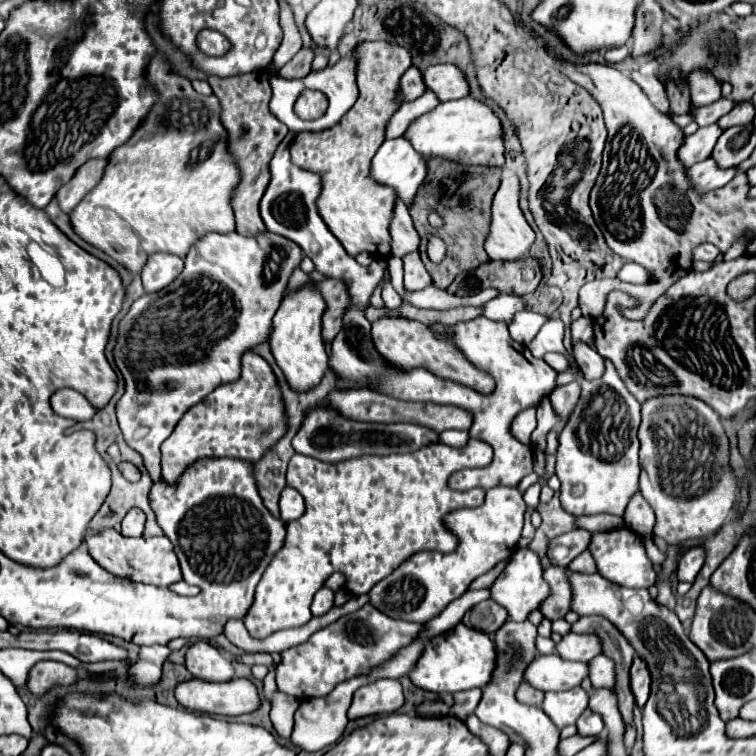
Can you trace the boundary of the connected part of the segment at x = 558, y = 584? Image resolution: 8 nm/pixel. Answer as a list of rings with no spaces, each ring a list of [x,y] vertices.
[[[547,567],[543,571],[543,579],[551,585],[551,597],[543,603],[543,617],[549,621],[563,619],[571,611],[573,591],[563,567]]]

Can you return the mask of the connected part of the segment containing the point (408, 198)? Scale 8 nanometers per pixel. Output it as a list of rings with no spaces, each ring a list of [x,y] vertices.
[[[405,137],[385,139],[371,161],[371,175],[381,185],[397,189],[407,207],[413,205],[417,189],[427,179],[427,163]]]

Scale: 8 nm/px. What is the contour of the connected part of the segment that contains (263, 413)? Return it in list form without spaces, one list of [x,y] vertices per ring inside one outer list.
[[[247,351],[243,355],[241,377],[217,387],[199,405],[193,405],[179,421],[173,435],[163,441],[161,477],[165,483],[175,485],[197,459],[205,457],[235,457],[257,463],[287,433],[287,429],[289,419],[271,365],[261,355]]]

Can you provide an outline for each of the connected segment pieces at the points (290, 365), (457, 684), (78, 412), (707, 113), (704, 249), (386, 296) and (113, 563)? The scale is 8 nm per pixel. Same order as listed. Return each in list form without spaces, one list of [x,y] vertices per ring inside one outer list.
[[[309,281],[301,289],[295,289],[293,293],[285,295],[281,307],[273,317],[273,333],[269,337],[269,345],[279,367],[283,369],[287,381],[295,391],[309,391],[311,387],[315,387],[329,367],[325,341],[321,337],[321,317],[325,307],[327,305],[321,291]]]
[[[459,623],[455,629],[437,635],[425,645],[423,655],[411,673],[411,681],[417,687],[433,693],[459,693],[475,687],[483,689],[491,681],[495,663],[497,663],[495,641],[487,633]]]
[[[59,389],[53,393],[50,404],[57,415],[77,421],[89,421],[95,415],[95,407],[75,389]]]
[[[719,99],[715,101],[713,105],[707,105],[703,109],[697,109],[695,111],[695,121],[699,127],[705,127],[705,125],[713,125],[717,123],[725,113],[729,113],[733,109],[733,101],[731,99]]]
[[[705,243],[705,245],[701,245],[697,249],[695,255],[699,255],[699,259],[703,259],[703,261],[715,261],[717,255],[719,255],[719,249],[713,247],[713,245],[709,245],[709,243]]]
[[[388,268],[385,270],[384,279],[385,279],[385,284],[381,295],[383,301],[385,301],[385,307],[389,309],[397,308],[401,305],[402,299],[401,297],[399,297],[399,293],[397,293],[397,291],[395,291],[395,289],[391,287]]]
[[[113,527],[103,529],[101,533],[93,533],[85,539],[91,557],[109,573],[117,577],[125,577],[139,583],[149,583],[157,587],[169,587],[175,581],[181,581],[181,569],[173,545],[167,537],[123,537]]]

